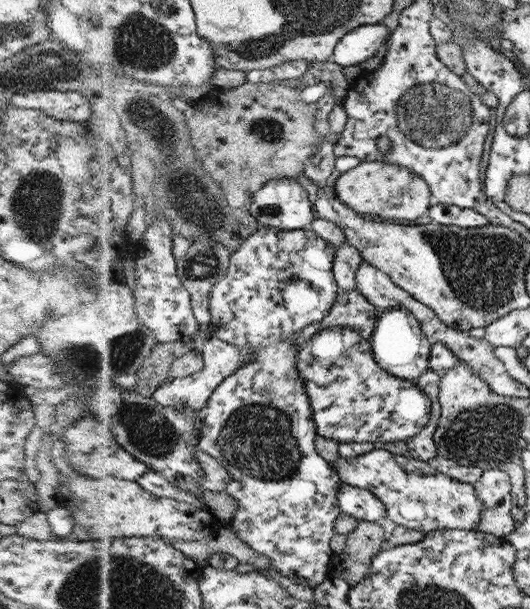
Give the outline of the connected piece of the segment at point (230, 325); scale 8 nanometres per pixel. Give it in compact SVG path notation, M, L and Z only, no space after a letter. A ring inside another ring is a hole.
M271 226L252 234L233 254L228 274L215 286L211 296L212 331L214 336L242 350L253 346L257 355L220 384L208 403L205 428L200 436L200 447L221 460L231 472L233 482L226 492L238 504L230 521L236 536L267 556L282 575L314 591L333 575L330 560L334 552L330 542L339 533L336 523L344 514L339 499L344 482L335 463L322 458L316 450L319 427L299 367L301 347L295 345L295 338L305 328L330 316L342 293L335 273L336 254L335 245L312 227L289 231Z

